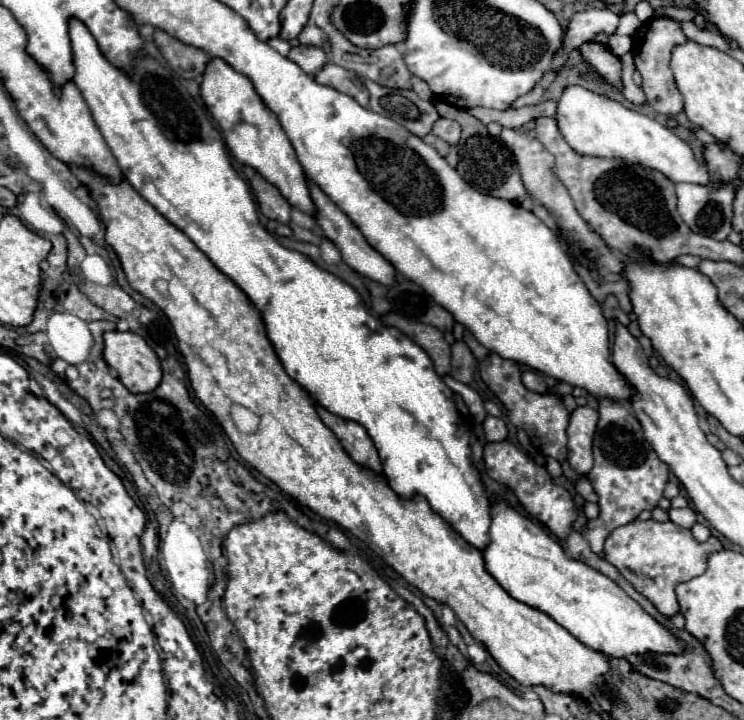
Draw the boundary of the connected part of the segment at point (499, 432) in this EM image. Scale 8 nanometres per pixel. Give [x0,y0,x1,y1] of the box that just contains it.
[482,416,508,442]

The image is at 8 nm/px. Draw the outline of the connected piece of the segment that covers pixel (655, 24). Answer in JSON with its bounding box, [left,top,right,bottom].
[632,16,688,116]

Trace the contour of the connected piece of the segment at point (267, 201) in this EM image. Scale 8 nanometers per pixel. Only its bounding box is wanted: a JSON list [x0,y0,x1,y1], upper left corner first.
[250,174,290,224]

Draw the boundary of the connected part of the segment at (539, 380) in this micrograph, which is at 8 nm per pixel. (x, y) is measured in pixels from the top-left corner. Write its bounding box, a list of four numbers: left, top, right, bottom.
[522,370,548,394]

